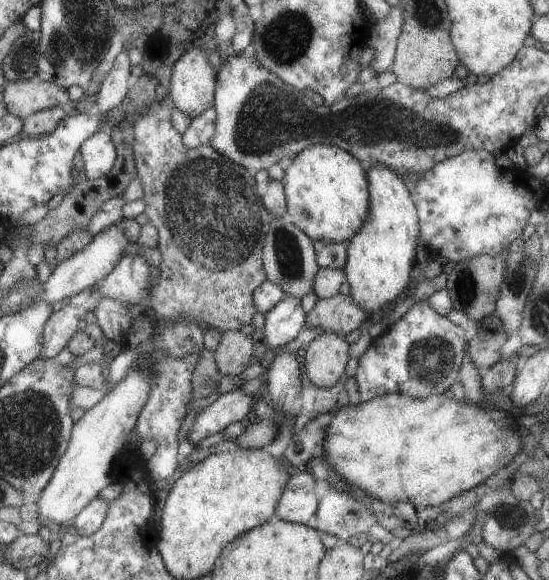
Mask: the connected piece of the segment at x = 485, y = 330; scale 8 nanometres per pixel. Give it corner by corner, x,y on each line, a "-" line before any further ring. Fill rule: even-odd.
495,311
476,325
478,333
467,343
466,352
471,357
473,365
479,367
480,371
484,371
502,359
501,348
509,335
503,329

